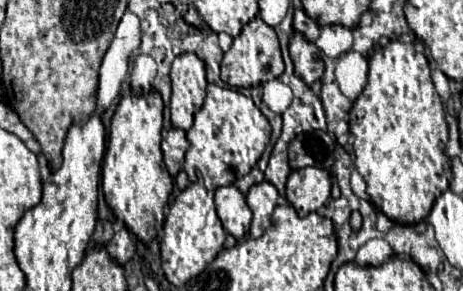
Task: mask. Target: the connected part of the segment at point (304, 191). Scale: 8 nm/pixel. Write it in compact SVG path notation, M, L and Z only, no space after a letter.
M307 167L291 171L287 179L287 199L301 217L317 211L331 195L331 175L327 169Z

